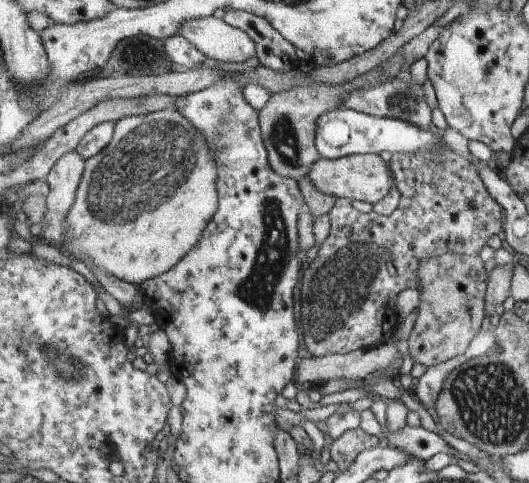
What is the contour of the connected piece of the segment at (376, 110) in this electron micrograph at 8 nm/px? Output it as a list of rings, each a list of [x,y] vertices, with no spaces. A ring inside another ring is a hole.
[[[394,78],[376,87],[354,89],[343,98],[342,106],[363,112],[364,114],[376,115],[377,117],[404,119],[425,129],[432,128],[432,108],[426,102],[424,88],[422,88],[421,84],[417,84],[412,80],[403,82]]]

